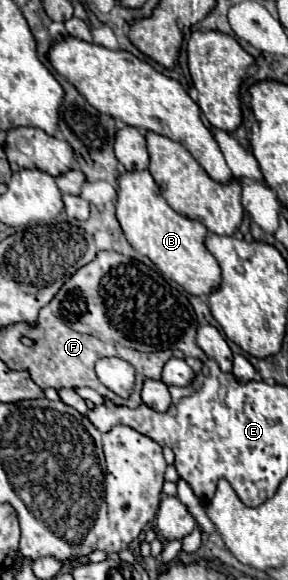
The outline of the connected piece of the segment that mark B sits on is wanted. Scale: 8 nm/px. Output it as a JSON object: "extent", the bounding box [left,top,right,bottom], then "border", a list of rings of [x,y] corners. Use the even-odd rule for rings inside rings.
{"extent":[117,171,221,297],"border":[[[131,171],[119,177],[117,219],[135,251],[149,257],[155,267],[195,297],[211,295],[221,285],[221,269],[205,247],[207,227],[175,213],[163,199],[149,171]]]}

